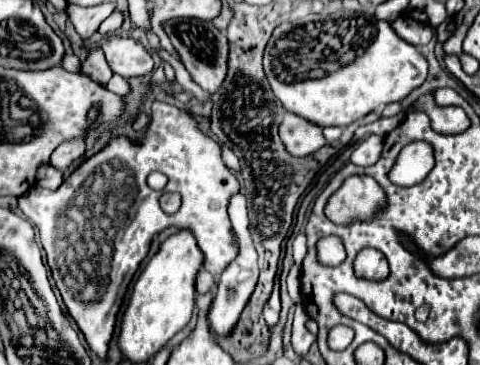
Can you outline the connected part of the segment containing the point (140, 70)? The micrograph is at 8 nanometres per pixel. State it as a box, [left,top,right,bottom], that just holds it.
[101,37,153,77]

